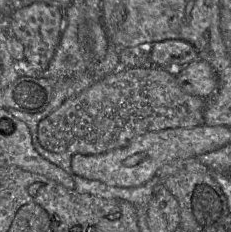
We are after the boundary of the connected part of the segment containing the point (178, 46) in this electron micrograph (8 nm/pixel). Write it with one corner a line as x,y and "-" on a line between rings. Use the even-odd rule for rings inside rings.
167,40
146,48
152,63
165,69
181,68
199,60
195,47
183,40

